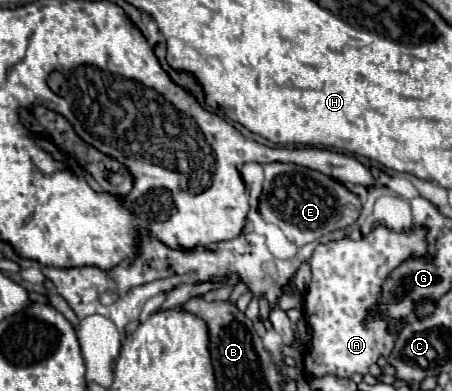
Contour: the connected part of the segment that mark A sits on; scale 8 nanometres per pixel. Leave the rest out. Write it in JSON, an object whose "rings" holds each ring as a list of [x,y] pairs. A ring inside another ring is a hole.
{"rings":[[[381,225],[359,241],[347,237],[343,241],[317,245],[311,259],[313,279],[305,295],[305,313],[311,313],[307,315],[307,323],[313,333],[311,345],[305,353],[305,375],[365,375],[369,365],[373,365],[381,355],[387,357],[391,353],[397,335],[391,335],[387,331],[389,321],[373,319],[365,323],[367,311],[377,307],[381,285],[391,269],[395,269],[409,257],[421,257],[423,253],[427,253],[425,233],[425,229],[395,233],[393,229]]]}

